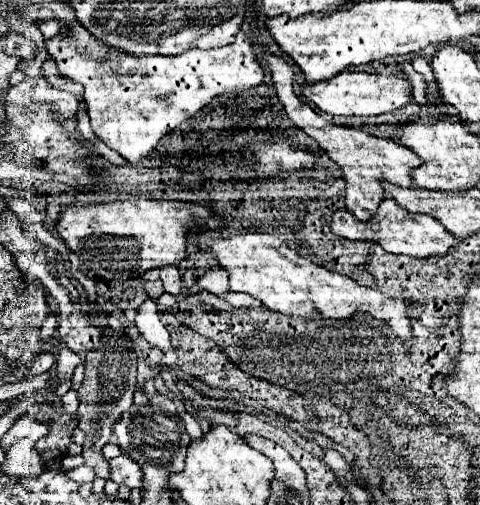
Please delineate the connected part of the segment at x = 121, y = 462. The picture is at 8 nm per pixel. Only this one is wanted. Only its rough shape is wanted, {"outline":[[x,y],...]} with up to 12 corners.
{"outline":[[128,455],[110,459],[112,481],[142,489],[142,471]]}

